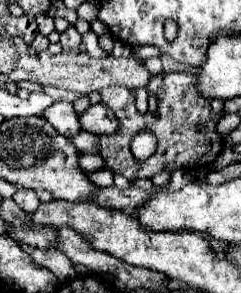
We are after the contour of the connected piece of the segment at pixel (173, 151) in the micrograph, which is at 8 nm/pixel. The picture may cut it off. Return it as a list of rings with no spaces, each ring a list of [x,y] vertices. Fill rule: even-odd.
[[[166,74],[164,84],[158,92],[158,114],[140,114],[134,106],[134,92],[122,86],[108,86],[102,92],[102,102],[110,106],[110,110],[120,120],[120,132],[114,136],[100,136],[100,154],[106,160],[106,166],[114,172],[120,172],[128,180],[134,178],[152,178],[162,170],[180,170],[180,168],[194,168],[202,160],[204,164],[214,162],[214,158],[222,150],[222,136],[216,132],[216,122],[222,114],[212,112],[210,100],[198,96],[194,88],[192,74]],[[208,116],[208,120],[204,120]],[[148,128],[156,140],[156,152],[146,160],[136,160],[130,150],[130,142],[138,132]]]

